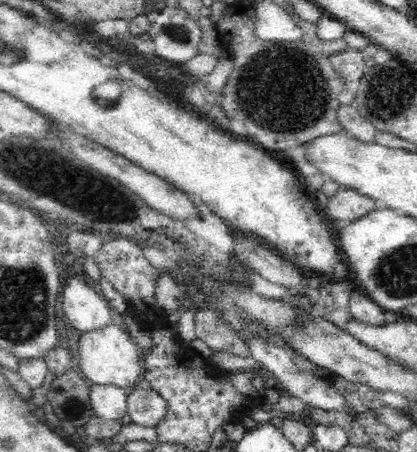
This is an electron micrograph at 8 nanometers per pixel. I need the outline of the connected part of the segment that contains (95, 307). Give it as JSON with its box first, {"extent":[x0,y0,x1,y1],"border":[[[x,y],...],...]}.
{"extent":[62,276,115,331],"border":[[[80,276],[68,278],[62,288],[64,316],[76,331],[98,329],[115,317],[115,310]]]}

